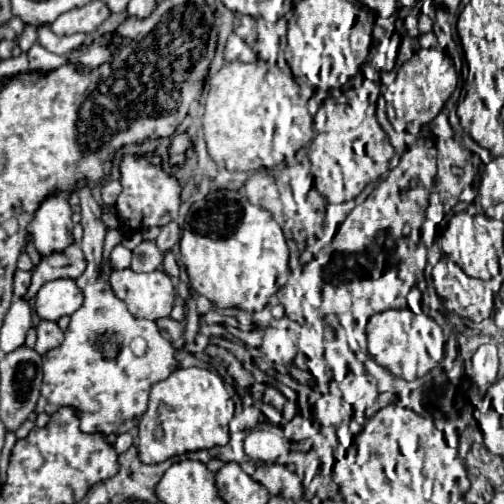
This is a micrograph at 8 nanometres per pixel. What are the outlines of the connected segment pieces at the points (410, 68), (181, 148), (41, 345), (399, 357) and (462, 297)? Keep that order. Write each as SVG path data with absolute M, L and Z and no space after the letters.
M438 47L434 49L420 49L418 53L408 59L396 75L396 81L386 89L386 103L388 103L388 119L396 131L408 131L418 135L424 125L428 125L444 107L452 91L456 89L458 73L454 69L452 59Z
M182 133L182 135L174 137L170 163L172 163L172 165L182 165L182 163L184 163L184 151L186 151L188 147L190 147L190 135L188 135L188 133Z
M40 321L36 325L36 335L38 335L38 341L36 341L36 351L40 355L44 355L46 351L50 349L56 349L60 347L60 343L64 341L64 331L58 327L58 323L54 321Z
M390 309L370 317L368 321L368 353L372 359L386 367L392 375L402 377L406 381L416 379L416 353L410 353L408 347L408 309Z
M442 258L432 270L433 285L446 311L461 318L480 323L490 317L494 307L494 293L484 286L484 281L466 275L462 269L448 258Z

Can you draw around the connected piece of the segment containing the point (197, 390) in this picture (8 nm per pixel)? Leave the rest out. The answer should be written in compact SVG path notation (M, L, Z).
M198 367L176 369L168 379L150 389L148 409L138 423L138 455L144 463L154 465L190 451L226 445L232 417L234 401L216 371Z

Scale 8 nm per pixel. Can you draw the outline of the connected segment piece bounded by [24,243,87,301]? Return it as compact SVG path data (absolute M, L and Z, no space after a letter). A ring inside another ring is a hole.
M77 243L68 245L64 251L56 251L50 255L42 255L40 263L32 269L32 283L28 287L28 295L24 299L32 299L38 289L54 279L70 277L78 279L82 275L82 263L87 263L84 253Z

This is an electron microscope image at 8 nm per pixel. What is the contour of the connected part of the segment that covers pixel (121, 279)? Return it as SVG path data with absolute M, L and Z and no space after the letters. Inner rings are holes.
M132 269L112 271L110 287L118 299L128 305L128 311L138 319L168 317L174 305L176 289L164 271L134 273Z

